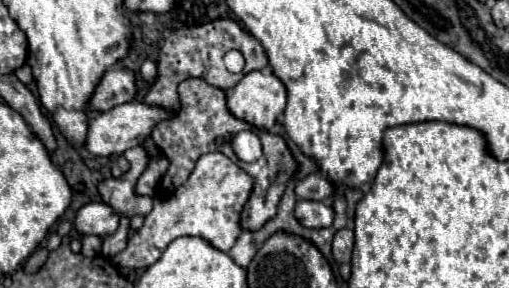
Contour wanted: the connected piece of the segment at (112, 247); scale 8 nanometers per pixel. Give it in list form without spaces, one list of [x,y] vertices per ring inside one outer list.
[[[122,216],[118,230],[116,230],[114,234],[110,234],[104,238],[104,244],[102,244],[102,254],[104,254],[104,256],[116,256],[118,252],[122,252],[122,250],[126,248],[128,226],[130,226],[130,218]]]

